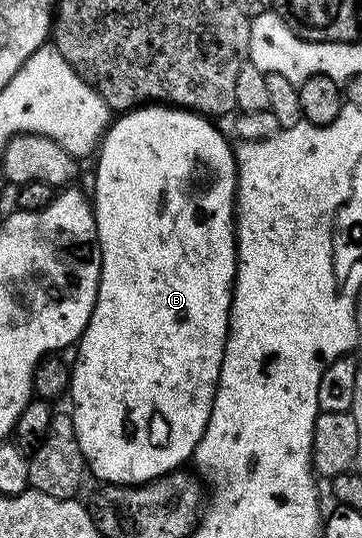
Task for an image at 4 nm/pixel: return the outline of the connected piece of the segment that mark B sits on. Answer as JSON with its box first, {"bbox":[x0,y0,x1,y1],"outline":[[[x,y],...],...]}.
{"bbox":[70,102,236,485],"outline":[[[153,102],[117,115],[98,145],[94,211],[100,243],[100,285],[96,305],[78,341],[77,358],[70,368],[70,415],[87,471],[91,475],[93,472],[105,485],[145,484],[187,465],[184,463],[193,459],[210,418],[216,383],[222,370],[232,287],[236,281],[236,153],[233,145],[228,145],[227,138],[212,124],[215,123],[201,113]]]}

